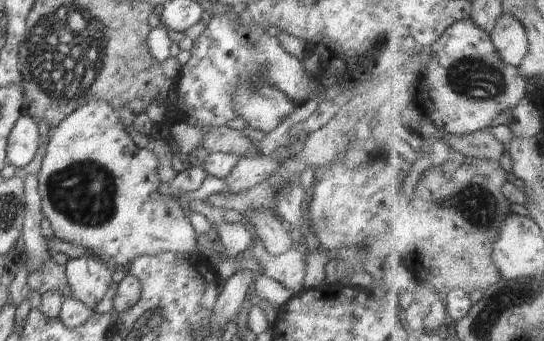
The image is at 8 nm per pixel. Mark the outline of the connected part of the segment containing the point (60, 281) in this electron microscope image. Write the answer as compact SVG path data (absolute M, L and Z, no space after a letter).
M53 258L45 261L41 265L41 269L29 273L26 287L41 295L53 290L59 291L64 299L73 298L73 293L71 293L67 282L65 267L57 264Z

